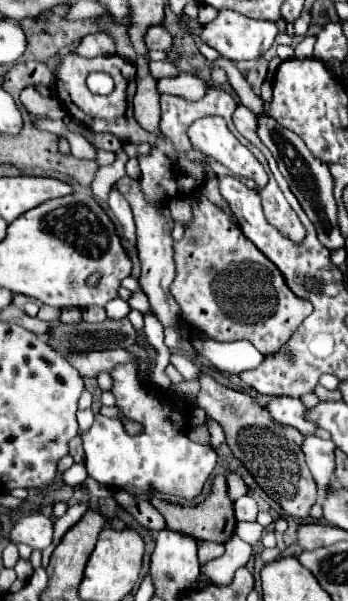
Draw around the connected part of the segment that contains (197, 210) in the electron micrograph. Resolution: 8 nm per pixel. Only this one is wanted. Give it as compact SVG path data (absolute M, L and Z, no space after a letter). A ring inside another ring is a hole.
M197 191L191 195L191 209L193 221L185 227L183 239L175 243L177 273L175 281L171 283L171 295L175 297L175 301L179 301L185 321L219 343L247 339L263 355L275 353L289 341L293 331L313 311L311 303L295 297L289 291L279 269L271 261L267 261L267 257L259 253L259 249L255 249L255 245L251 245L247 237L243 237L241 229L229 219L229 215L223 213L215 203L211 203L203 193Z

